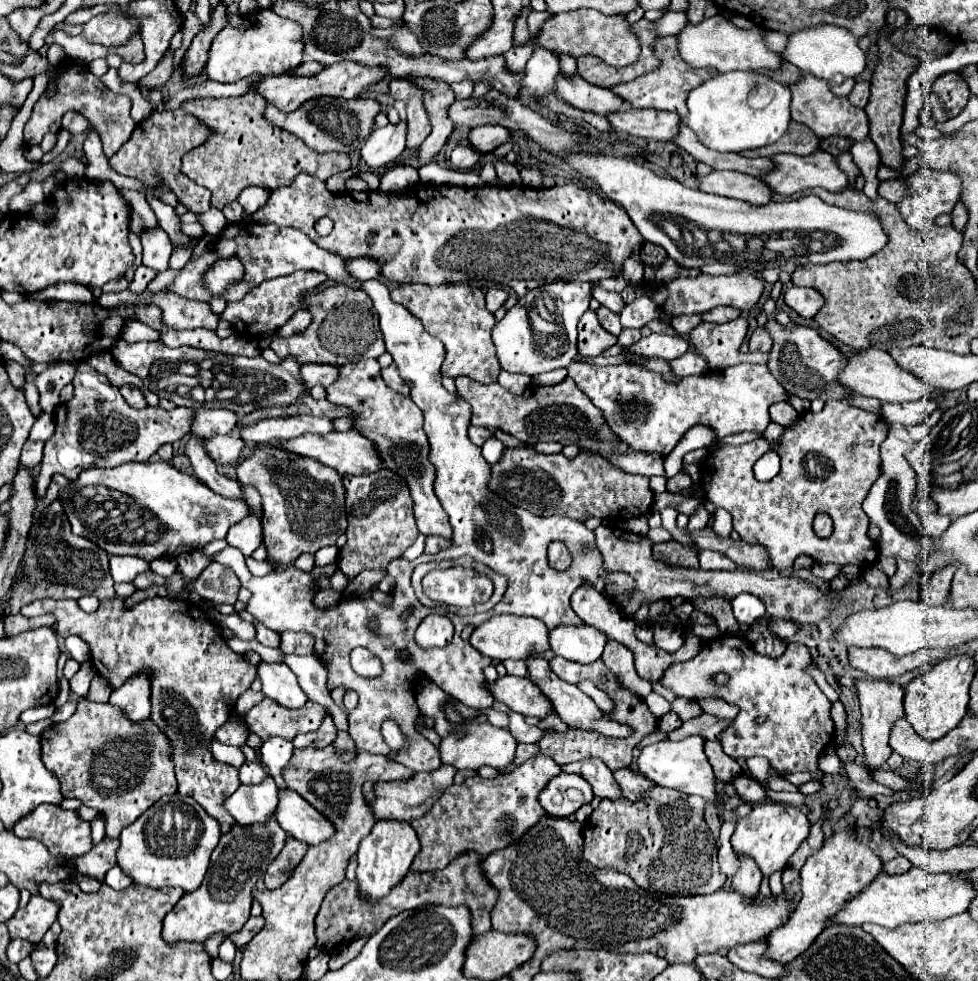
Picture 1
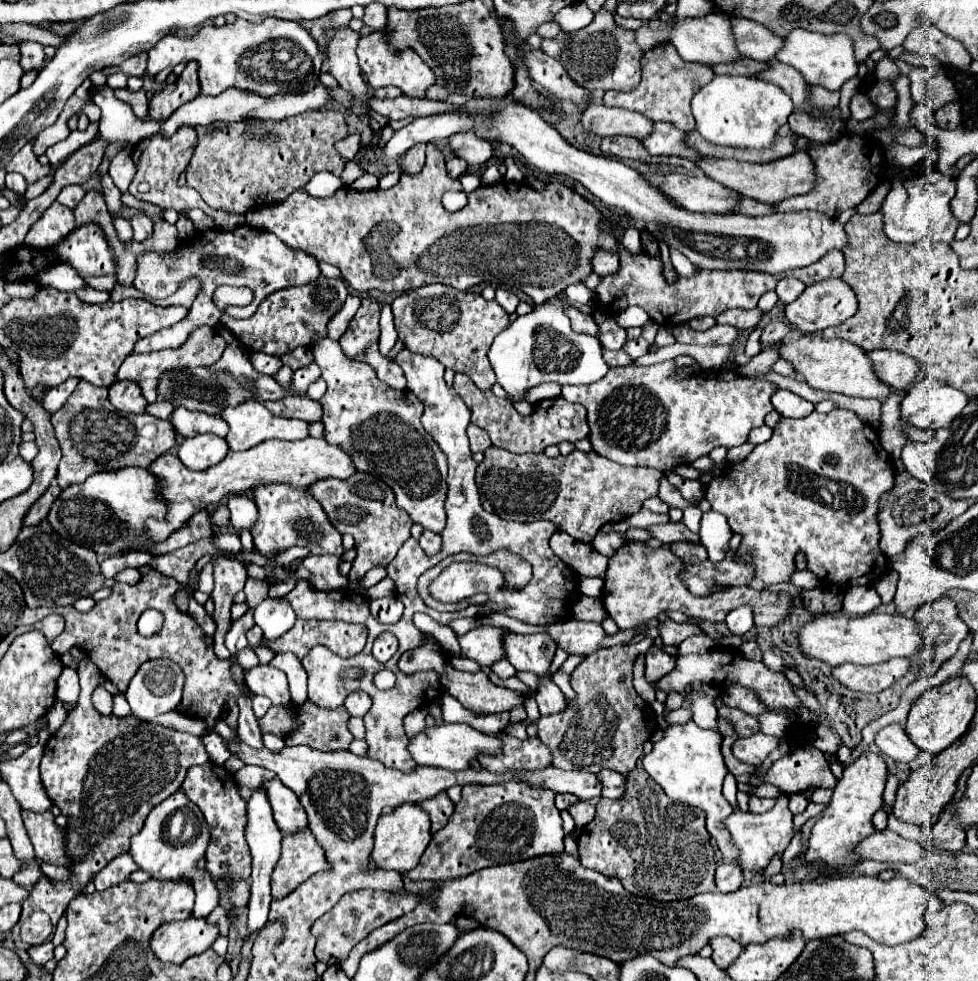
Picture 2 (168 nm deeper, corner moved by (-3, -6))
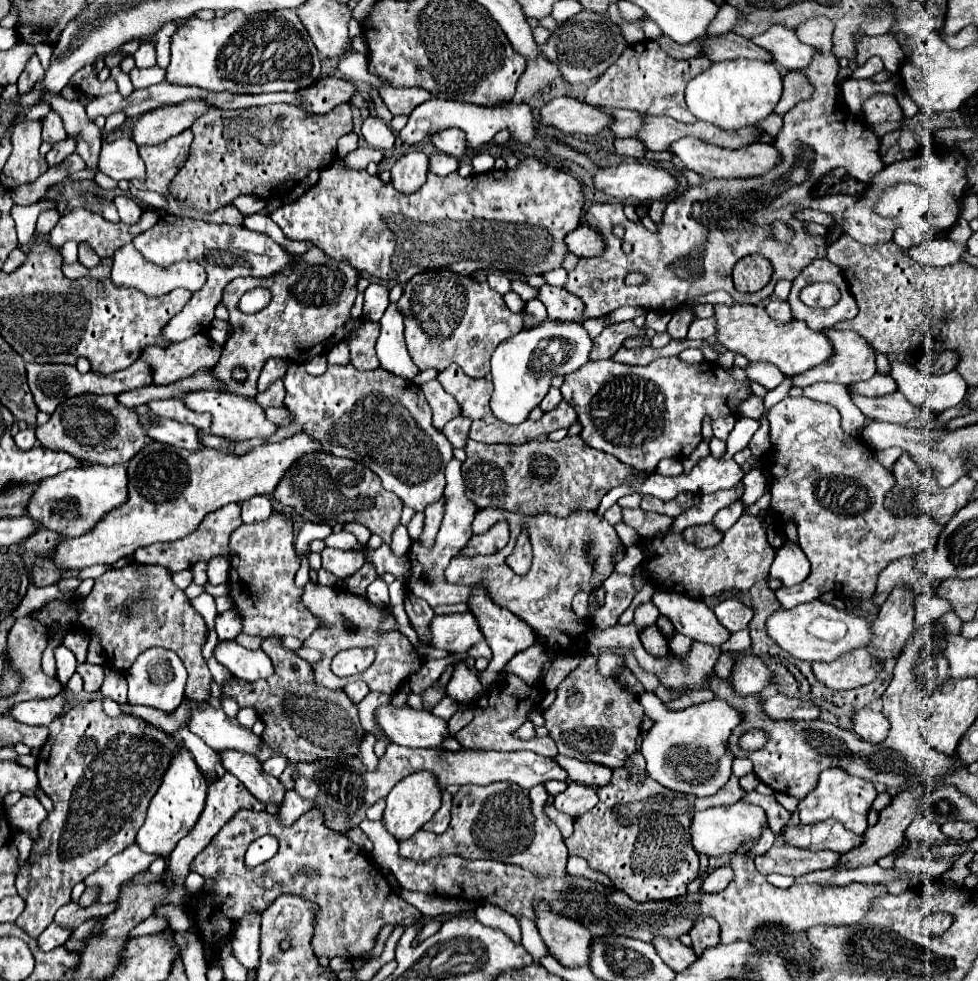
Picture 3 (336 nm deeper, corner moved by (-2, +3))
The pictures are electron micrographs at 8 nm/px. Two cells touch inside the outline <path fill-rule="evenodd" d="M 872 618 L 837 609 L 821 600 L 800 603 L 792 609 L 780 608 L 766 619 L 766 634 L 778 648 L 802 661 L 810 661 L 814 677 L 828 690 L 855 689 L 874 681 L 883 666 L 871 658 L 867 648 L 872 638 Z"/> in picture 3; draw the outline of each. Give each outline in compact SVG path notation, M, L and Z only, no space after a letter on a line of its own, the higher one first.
M821 600L800 603L792 609L780 608L766 619L766 634L778 648L802 661L832 662L843 653L867 648L872 638L872 618L837 609Z
M859 648L843 653L832 662L814 661L811 664L814 677L828 690L855 689L874 681L883 672L883 666L871 658L869 648Z

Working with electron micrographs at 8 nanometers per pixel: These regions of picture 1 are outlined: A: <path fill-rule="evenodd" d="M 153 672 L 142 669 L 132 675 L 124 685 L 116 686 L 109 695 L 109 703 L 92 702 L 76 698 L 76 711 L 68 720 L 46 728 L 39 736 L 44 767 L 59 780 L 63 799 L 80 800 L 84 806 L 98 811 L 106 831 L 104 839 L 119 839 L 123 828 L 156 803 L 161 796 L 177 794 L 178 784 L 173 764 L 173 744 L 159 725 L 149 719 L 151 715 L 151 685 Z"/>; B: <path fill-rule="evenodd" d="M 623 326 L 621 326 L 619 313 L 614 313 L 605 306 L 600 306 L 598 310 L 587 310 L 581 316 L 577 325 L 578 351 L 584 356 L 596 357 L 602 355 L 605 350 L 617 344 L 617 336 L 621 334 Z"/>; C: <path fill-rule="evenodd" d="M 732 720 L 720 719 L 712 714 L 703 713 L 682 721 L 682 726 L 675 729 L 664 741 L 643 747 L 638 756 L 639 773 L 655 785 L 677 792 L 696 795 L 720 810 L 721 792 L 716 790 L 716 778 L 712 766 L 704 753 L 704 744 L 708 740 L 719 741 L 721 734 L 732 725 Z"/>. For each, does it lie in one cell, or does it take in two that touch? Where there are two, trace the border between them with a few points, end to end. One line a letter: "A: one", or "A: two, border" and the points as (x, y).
A: two, border (108, 703), (118, 706), (134, 721), (148, 719)
B: two, border (595, 311), (599, 323), (616, 336)
C: two, border (671, 735), (674, 739), (681, 739), (688, 735), (699, 734), (706, 741)

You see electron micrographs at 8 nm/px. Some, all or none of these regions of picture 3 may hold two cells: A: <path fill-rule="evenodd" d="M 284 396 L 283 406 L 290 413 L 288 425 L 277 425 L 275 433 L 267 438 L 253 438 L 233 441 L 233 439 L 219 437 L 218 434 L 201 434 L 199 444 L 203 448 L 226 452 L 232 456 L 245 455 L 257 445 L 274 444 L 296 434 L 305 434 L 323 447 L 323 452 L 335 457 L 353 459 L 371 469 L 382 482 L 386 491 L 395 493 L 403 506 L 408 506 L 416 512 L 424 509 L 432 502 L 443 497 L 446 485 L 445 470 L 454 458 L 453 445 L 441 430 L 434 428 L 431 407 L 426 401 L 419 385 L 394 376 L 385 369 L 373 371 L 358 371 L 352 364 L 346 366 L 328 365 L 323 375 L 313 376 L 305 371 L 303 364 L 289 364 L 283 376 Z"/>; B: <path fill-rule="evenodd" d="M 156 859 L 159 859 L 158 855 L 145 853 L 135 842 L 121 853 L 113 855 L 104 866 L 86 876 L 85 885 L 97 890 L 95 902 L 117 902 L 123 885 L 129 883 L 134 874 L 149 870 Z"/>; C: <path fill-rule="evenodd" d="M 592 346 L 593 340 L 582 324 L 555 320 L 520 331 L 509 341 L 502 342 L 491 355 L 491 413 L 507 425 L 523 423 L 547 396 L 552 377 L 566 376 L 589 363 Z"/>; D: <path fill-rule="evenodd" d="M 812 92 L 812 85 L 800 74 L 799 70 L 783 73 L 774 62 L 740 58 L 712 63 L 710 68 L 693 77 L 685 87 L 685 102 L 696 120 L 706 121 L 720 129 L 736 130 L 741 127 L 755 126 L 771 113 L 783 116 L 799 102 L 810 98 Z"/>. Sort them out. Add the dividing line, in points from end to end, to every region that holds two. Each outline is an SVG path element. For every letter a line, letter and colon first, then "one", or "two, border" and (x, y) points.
A: one
B: one
C: one
D: two, border (783, 73), (782, 92), (773, 108), (773, 112)

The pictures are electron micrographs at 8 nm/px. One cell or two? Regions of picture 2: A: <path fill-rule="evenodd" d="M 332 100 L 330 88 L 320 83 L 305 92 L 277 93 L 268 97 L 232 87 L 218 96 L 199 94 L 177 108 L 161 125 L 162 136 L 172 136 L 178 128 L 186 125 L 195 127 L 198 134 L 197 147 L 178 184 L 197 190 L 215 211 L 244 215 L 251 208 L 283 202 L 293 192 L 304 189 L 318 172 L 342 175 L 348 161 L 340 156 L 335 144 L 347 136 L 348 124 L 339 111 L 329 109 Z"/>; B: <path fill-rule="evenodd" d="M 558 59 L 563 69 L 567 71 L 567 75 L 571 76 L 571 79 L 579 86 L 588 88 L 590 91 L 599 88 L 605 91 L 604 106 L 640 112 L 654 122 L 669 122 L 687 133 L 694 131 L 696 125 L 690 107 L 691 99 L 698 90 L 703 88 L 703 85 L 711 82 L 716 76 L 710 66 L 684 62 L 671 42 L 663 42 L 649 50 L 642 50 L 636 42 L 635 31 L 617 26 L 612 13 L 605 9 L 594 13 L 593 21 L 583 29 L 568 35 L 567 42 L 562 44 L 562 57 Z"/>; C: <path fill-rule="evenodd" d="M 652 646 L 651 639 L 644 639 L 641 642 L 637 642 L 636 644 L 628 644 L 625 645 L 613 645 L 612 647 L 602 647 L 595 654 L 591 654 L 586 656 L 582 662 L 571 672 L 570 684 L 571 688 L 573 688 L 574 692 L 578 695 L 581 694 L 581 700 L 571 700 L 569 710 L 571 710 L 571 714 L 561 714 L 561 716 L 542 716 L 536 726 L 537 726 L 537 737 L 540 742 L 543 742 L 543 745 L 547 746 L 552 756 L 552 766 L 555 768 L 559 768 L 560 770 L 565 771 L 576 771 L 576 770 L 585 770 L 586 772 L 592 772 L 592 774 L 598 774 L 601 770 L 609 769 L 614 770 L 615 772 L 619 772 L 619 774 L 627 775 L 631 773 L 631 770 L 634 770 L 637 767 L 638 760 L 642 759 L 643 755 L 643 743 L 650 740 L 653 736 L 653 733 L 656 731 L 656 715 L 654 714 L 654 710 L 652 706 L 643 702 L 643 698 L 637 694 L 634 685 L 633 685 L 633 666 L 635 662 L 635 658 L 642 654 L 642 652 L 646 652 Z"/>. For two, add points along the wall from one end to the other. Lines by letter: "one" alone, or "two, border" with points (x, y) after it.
A: two, border (328, 107), (306, 109), (278, 120), (246, 117), (240, 121), (211, 122), (195, 127)
B: two, border (644, 51), (641, 58), (641, 75), (638, 84), (630, 90), (608, 89), (605, 91)
C: one

